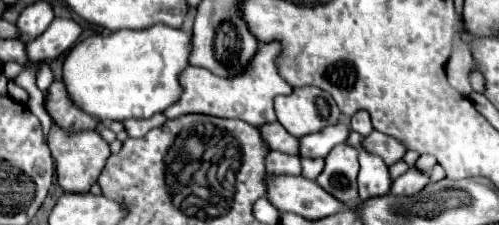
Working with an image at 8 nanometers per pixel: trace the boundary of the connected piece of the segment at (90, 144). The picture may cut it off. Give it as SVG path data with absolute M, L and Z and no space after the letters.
M55 124L51 126L51 132L49 132L49 150L51 150L53 160L55 160L59 186L69 194L85 194L85 192L89 192L89 188L97 182L97 176L103 170L107 158L111 156L109 144L99 136L99 132L87 130L87 132L69 134L69 132L61 130Z

